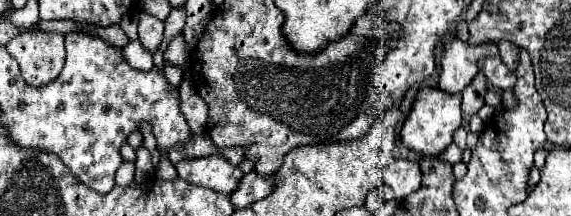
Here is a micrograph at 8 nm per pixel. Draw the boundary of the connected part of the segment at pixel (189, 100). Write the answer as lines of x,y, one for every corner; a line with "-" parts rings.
191,82
181,84
181,110
185,114
185,120
189,122
189,128
193,134
203,134
207,124
207,104
197,94

